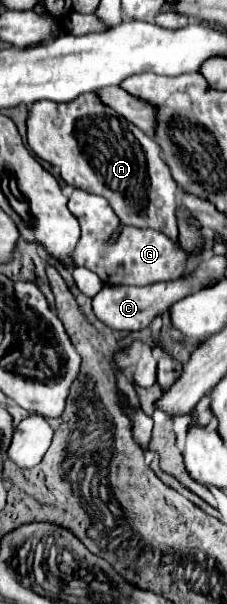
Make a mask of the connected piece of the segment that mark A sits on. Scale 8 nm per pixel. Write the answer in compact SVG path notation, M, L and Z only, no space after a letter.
M81 95L69 103L37 101L29 109L27 141L37 157L59 169L69 187L101 195L109 201L121 225L157 229L177 241L177 185L161 159L155 139L97 103L97 95Z

